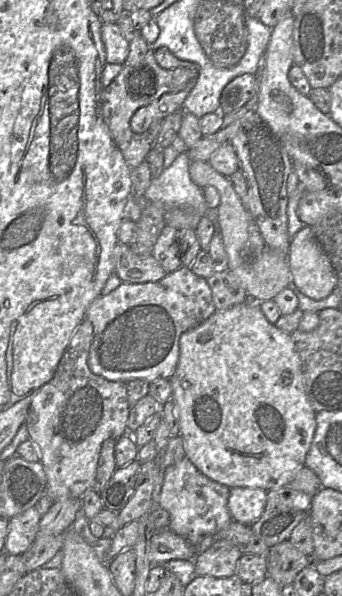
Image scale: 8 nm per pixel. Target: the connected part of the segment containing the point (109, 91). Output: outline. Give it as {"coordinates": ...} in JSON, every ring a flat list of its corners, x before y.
{"coordinates":[[149,50,145,58,134,66,123,65,120,73,114,78,111,84,103,90,102,116,108,130,121,151,127,165,133,169,141,164,147,157,152,148,152,144,158,136,162,119,155,120,150,127,143,133,135,133,130,126,130,120,133,114,141,107,156,103,168,105,164,113,173,113,183,108,183,102,193,89,196,80,191,78,191,71,187,68,164,69,155,60,154,51]]}

